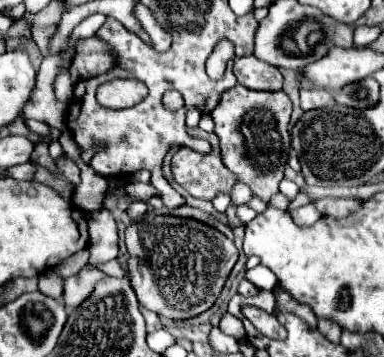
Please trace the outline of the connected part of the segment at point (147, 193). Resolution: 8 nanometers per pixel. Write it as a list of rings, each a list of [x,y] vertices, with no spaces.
[[[128,181],[126,183],[126,195],[130,195],[132,199],[140,199],[140,201],[148,201],[152,195],[158,195],[156,189],[152,187],[146,187],[144,183],[134,183],[134,181]]]

